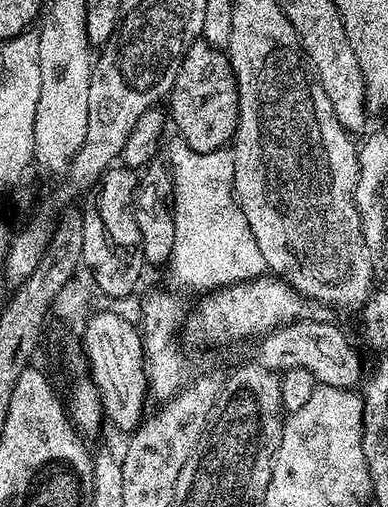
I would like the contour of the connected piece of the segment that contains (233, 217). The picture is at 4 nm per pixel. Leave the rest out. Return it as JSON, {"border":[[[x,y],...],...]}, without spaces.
{"border":[[[174,140],[170,146],[168,157],[170,175],[174,177],[172,209],[176,224],[176,244],[170,253],[168,271],[182,286],[191,286],[199,292],[215,291],[219,287],[236,287],[239,283],[250,282],[253,278],[261,278],[267,273],[264,256],[260,256],[260,247],[256,244],[256,236],[252,236],[252,228],[248,228],[248,220],[238,207],[234,197],[234,151],[223,148],[216,152],[196,152],[188,148],[181,140]]]}

